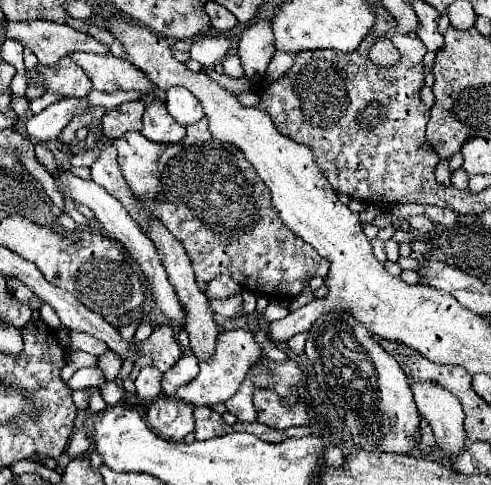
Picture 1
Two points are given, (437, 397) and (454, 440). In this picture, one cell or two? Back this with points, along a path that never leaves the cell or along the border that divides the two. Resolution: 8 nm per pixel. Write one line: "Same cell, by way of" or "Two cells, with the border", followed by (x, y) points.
Same cell, by way of (448, 418)

